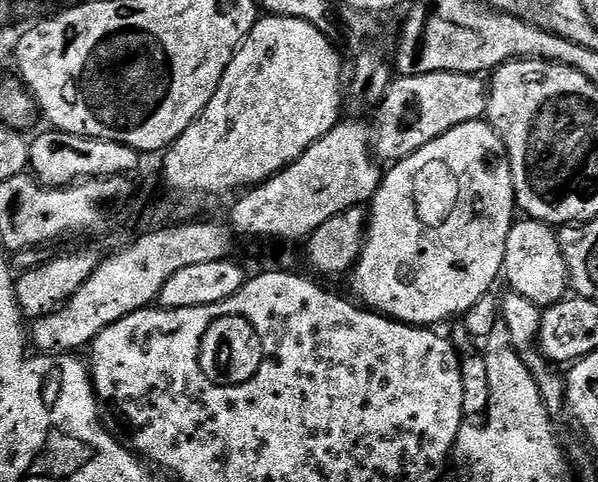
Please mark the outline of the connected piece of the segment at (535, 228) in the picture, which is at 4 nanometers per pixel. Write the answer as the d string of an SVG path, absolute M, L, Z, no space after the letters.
M517 219L506 238L502 276L505 281L508 279L507 287L511 291L522 294L522 298L530 298L530 302L542 310L565 299L570 292L570 281L559 235L541 220Z

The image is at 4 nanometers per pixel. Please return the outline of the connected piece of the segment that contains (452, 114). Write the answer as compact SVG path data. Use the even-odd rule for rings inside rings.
M431 72L393 79L387 94L378 105L376 128L371 133L377 161L395 162L422 150L434 138L442 138L454 126L481 119L488 111L489 85L479 75L457 72Z

